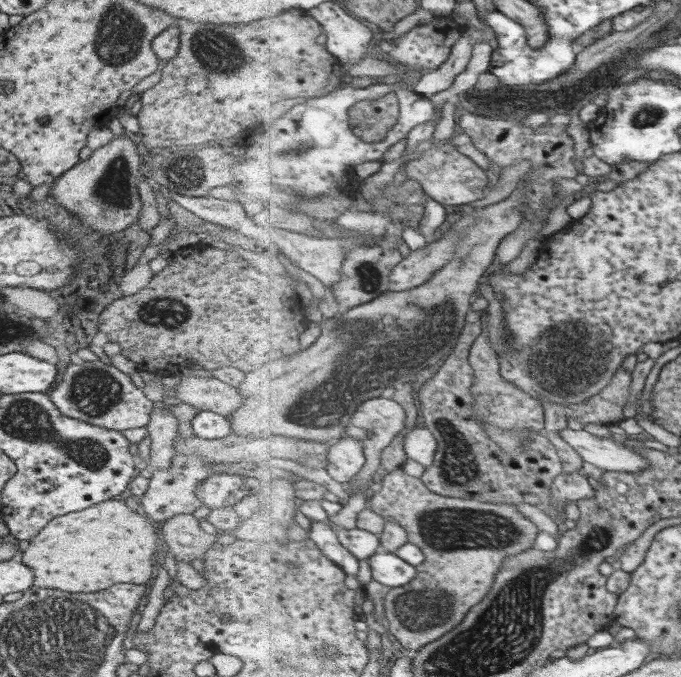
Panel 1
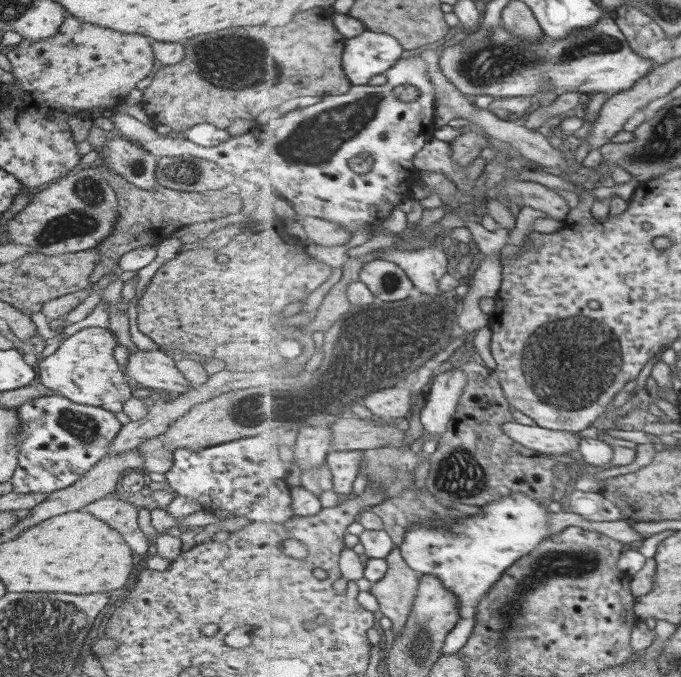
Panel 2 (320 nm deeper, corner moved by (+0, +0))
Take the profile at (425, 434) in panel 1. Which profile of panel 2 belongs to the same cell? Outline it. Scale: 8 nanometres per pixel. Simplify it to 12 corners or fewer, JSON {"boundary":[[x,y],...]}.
{"boundary":[[461,367],[435,379],[421,410],[422,451],[433,455],[460,412],[468,376]]}

